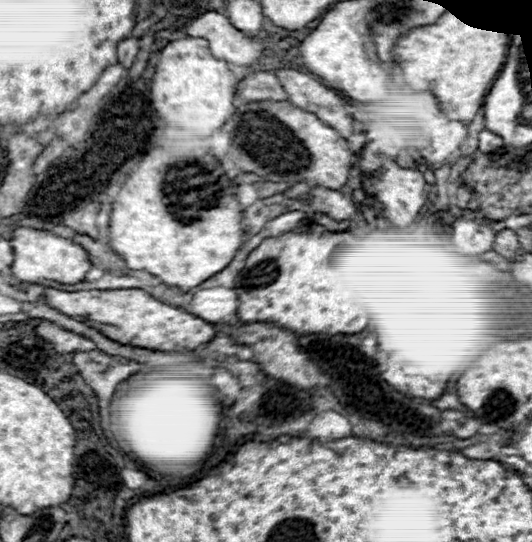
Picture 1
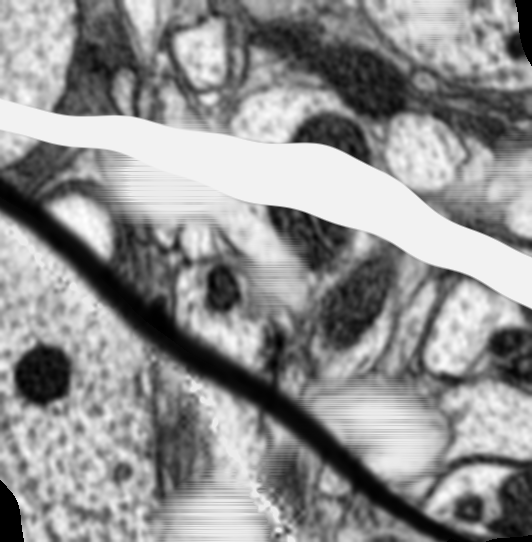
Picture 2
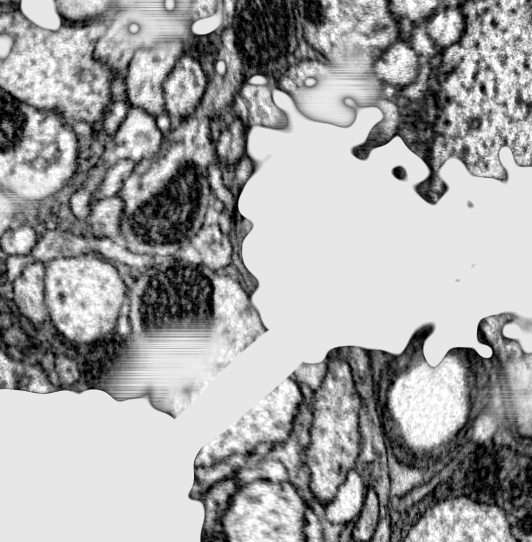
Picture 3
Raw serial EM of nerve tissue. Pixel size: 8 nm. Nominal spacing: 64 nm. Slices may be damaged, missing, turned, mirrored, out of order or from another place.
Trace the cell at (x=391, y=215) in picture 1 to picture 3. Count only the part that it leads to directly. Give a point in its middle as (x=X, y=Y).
(x=186, y=85)

